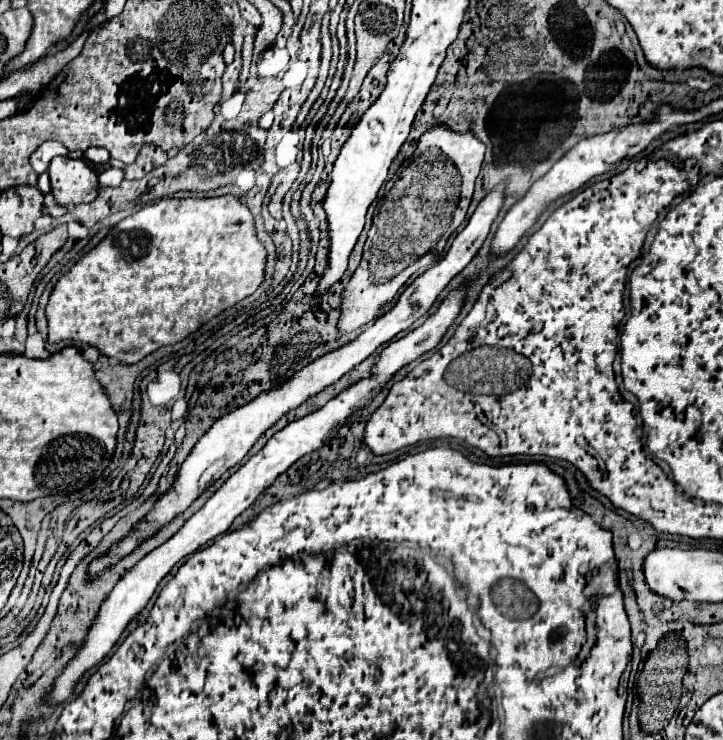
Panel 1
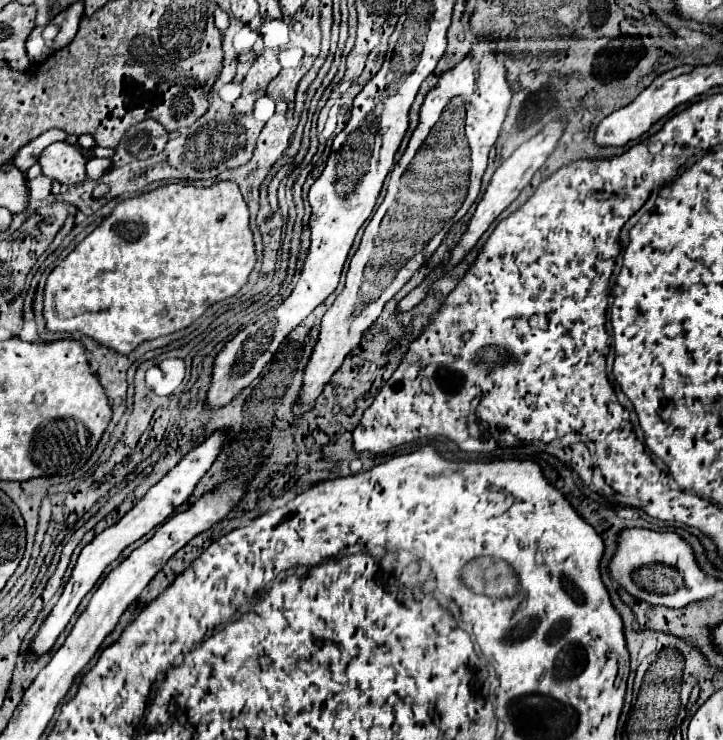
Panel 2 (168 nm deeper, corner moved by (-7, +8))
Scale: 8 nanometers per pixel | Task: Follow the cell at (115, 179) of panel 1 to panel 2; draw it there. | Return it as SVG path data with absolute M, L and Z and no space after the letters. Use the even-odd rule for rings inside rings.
M90 158L88 162L86 162L86 174L88 174L88 178L90 180L98 180L108 168L110 168L112 164L110 164L110 160L108 158Z

